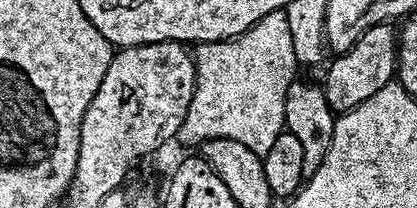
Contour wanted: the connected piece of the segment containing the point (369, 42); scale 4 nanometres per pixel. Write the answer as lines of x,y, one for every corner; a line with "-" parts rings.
389,22
371,26
363,34
363,38
359,38
359,42
351,46
351,50
334,55
333,61
332,59
328,61
330,64
325,72
323,87
333,113
340,114
355,110
359,102
367,102
371,94
383,90
383,86
387,86
394,79
397,66
398,33
393,27
394,25

